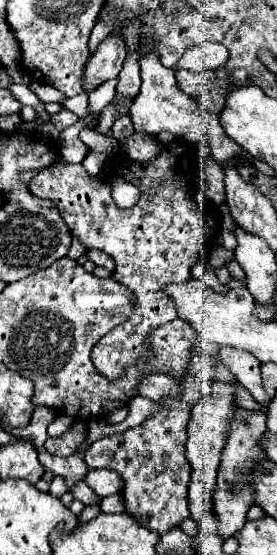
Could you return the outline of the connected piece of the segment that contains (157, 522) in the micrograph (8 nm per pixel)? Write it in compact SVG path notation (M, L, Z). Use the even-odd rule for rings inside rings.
M198 345L192 349L192 357L182 375L172 375L180 387L182 397L170 397L170 405L150 415L142 425L128 429L124 433L104 437L96 441L86 451L86 463L90 469L114 469L124 479L124 501L128 513L144 527L166 533L176 527L182 519L190 517L188 509L188 483L190 483L190 463L186 459L186 425L194 403L200 399L200 385L204 381L214 381L218 357L206 353ZM144 517L144 519L142 519Z

